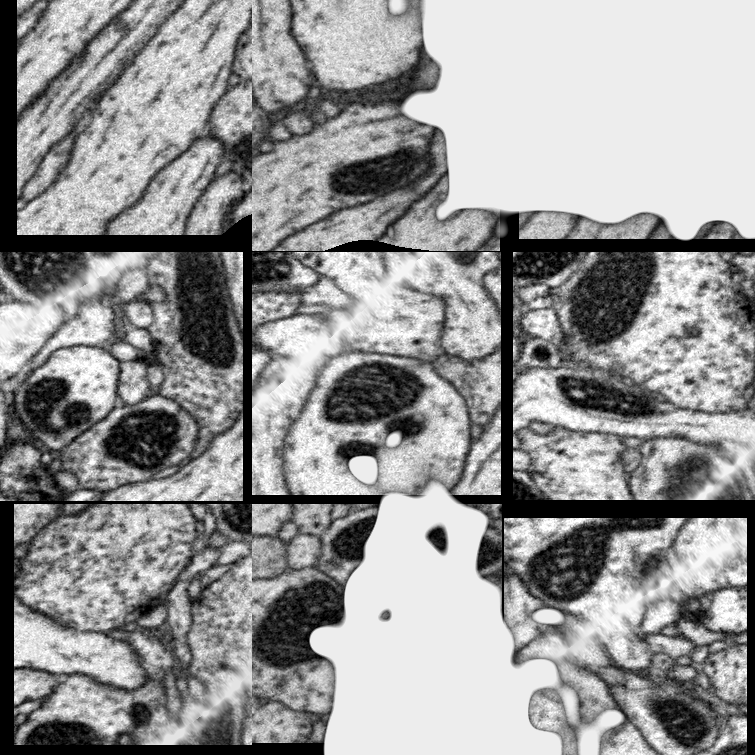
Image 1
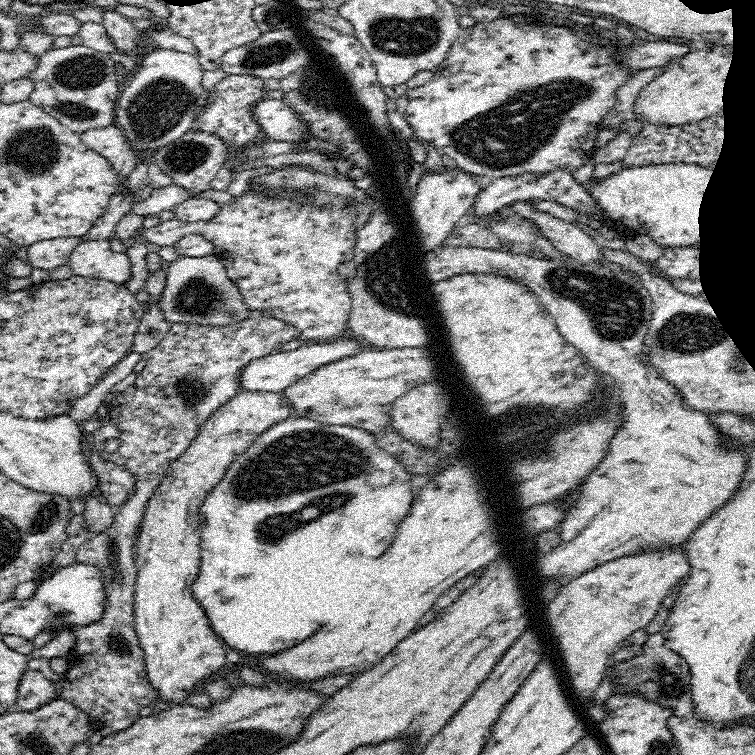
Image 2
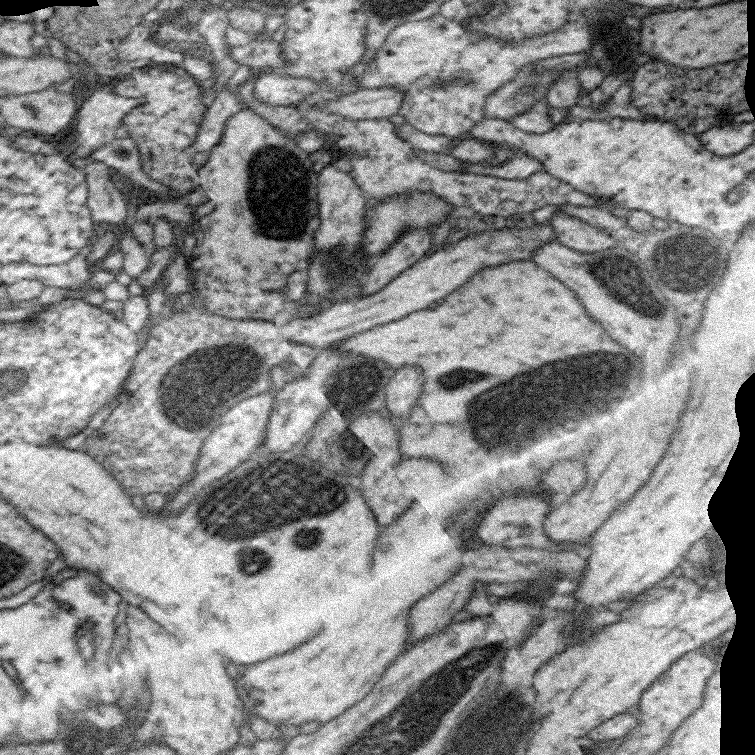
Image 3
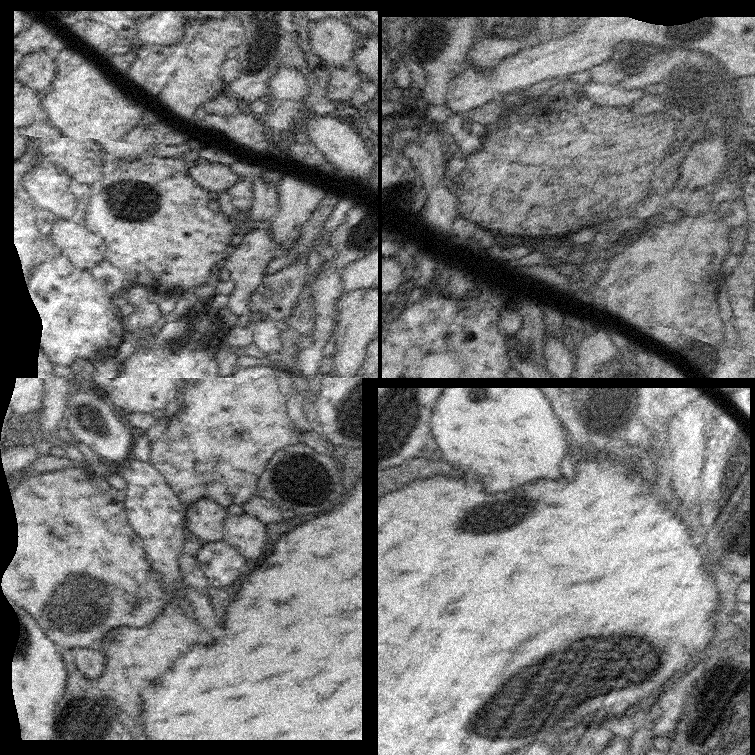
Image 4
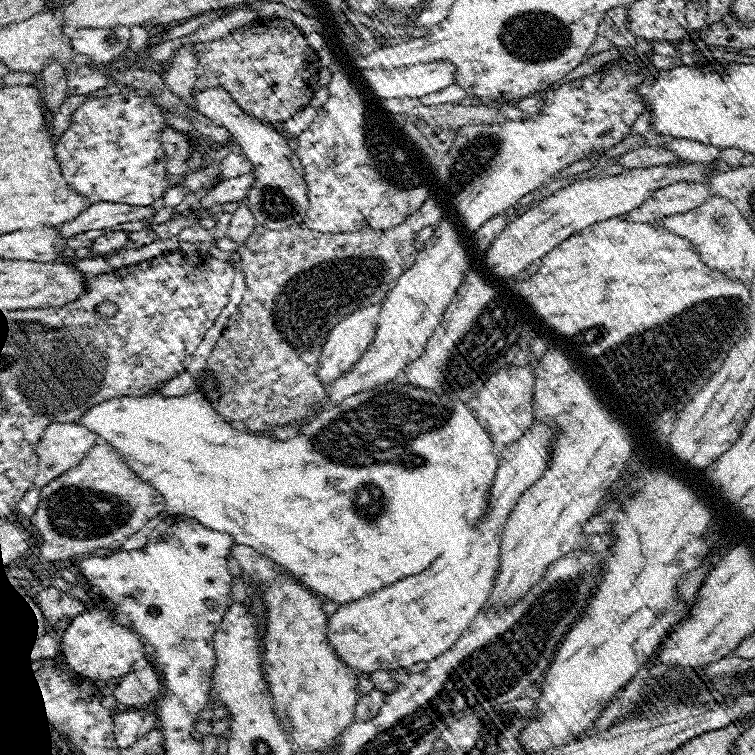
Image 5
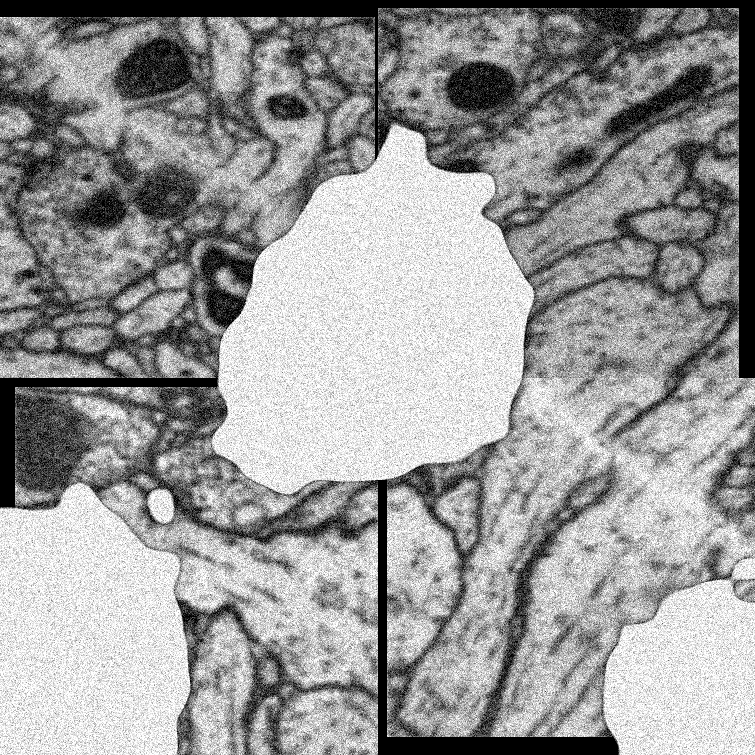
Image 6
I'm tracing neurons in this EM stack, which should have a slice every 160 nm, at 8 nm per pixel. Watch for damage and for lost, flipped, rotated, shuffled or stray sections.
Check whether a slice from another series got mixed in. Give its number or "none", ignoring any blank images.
4

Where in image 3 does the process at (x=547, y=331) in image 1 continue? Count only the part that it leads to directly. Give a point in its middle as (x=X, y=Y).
(x=271, y=89)

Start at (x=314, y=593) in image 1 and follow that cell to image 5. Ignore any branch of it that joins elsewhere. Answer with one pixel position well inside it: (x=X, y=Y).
(x=112, y=152)

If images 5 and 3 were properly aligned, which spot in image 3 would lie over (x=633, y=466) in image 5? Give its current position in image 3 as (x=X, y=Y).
(x=495, y=537)

